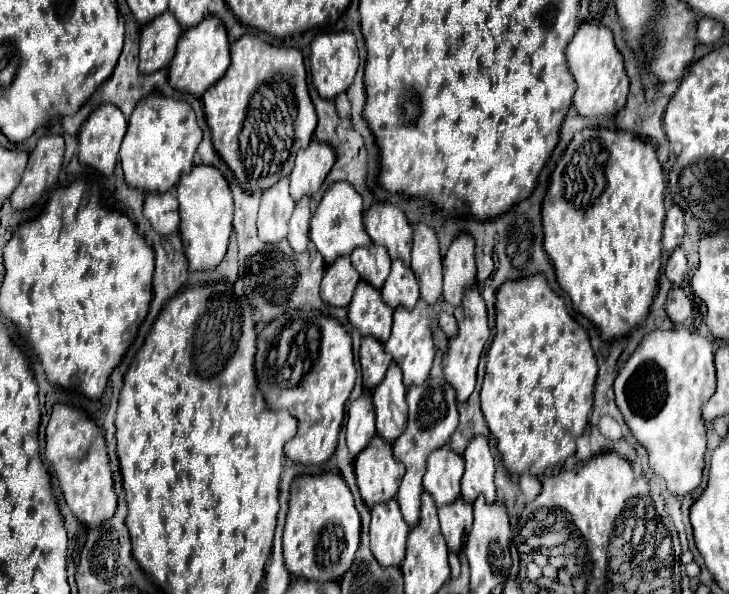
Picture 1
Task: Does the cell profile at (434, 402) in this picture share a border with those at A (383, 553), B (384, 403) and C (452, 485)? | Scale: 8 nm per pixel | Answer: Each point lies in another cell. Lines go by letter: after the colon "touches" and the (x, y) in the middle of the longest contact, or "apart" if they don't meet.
A: touches (401, 513)
B: touches (407, 416)
C: touches (426, 461)

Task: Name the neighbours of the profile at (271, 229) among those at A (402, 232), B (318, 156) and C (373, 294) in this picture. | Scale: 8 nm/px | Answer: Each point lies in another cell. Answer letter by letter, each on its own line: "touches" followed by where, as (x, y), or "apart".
A: apart
B: touches (289, 190)
C: apart

